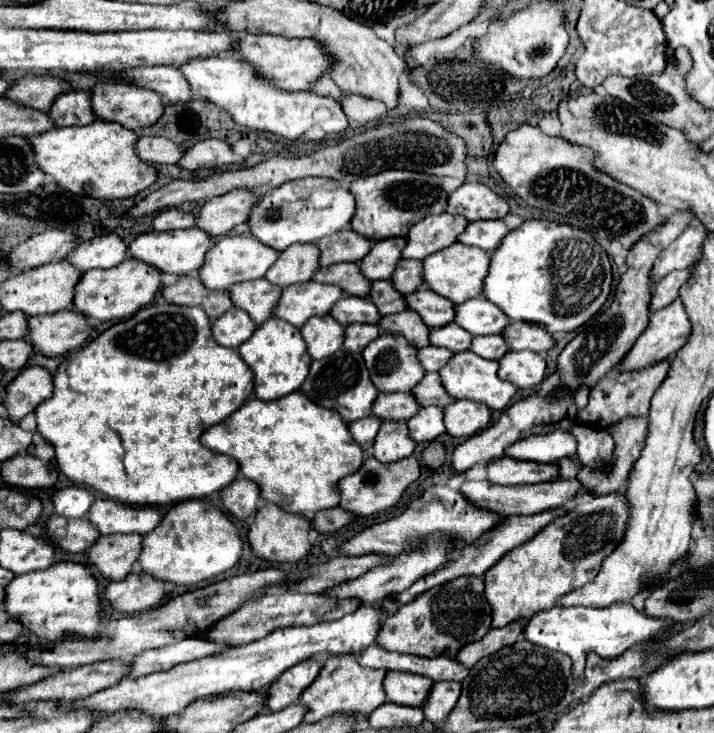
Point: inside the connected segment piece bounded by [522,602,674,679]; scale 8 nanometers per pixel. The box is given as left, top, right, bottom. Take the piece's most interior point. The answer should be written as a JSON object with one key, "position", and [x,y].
{"position":[608,632]}

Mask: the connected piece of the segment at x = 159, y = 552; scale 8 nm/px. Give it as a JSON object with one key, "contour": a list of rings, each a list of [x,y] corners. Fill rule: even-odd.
{"contour":[[[202,500],[174,504],[162,524],[144,536],[138,564],[152,576],[172,584],[198,584],[230,570],[242,558],[242,538],[236,524],[216,506]]]}

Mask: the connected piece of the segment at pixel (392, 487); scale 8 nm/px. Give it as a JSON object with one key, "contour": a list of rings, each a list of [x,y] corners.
{"contour":[[[408,456],[406,460],[398,460],[394,464],[382,464],[376,458],[368,458],[358,472],[354,472],[342,480],[340,508],[354,512],[354,514],[364,514],[364,516],[386,510],[386,508],[394,506],[402,498],[404,490],[418,478],[420,478],[420,462],[414,456]]]}

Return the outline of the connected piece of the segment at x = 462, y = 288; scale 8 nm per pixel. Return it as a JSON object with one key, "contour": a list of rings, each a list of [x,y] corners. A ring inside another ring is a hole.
{"contour":[[[454,242],[452,246],[432,254],[424,260],[424,282],[428,284],[430,290],[438,292],[440,296],[452,300],[454,304],[462,304],[466,300],[482,294],[488,266],[490,266],[490,254],[486,250]]]}

